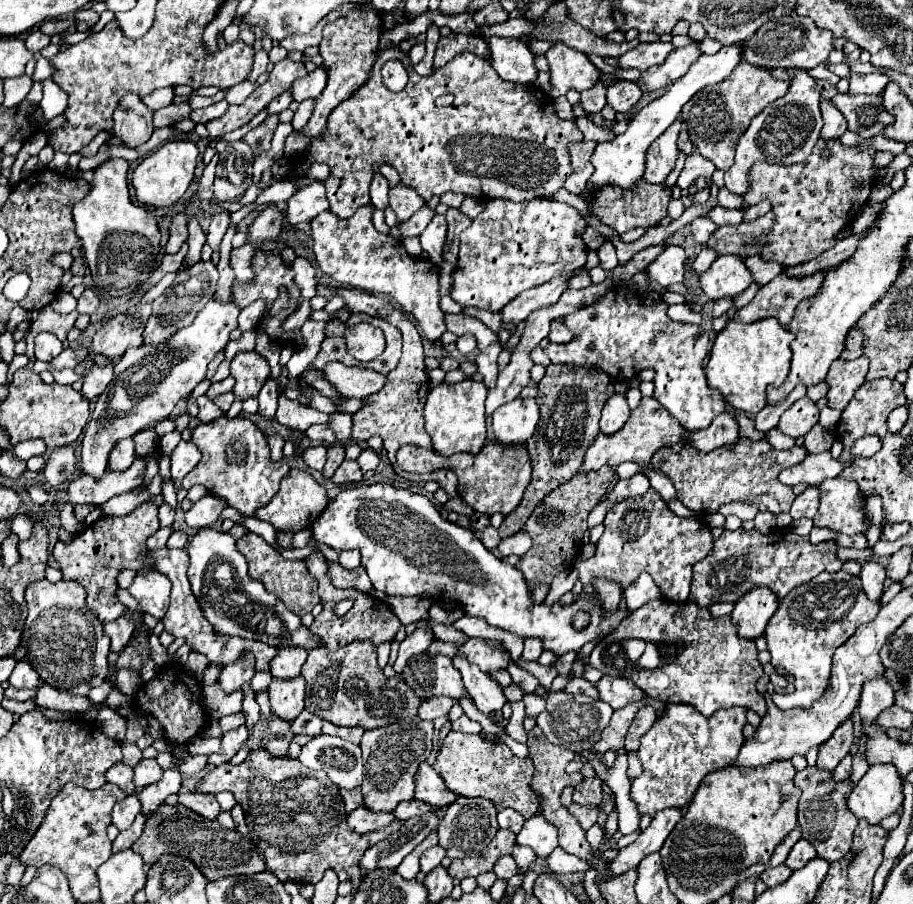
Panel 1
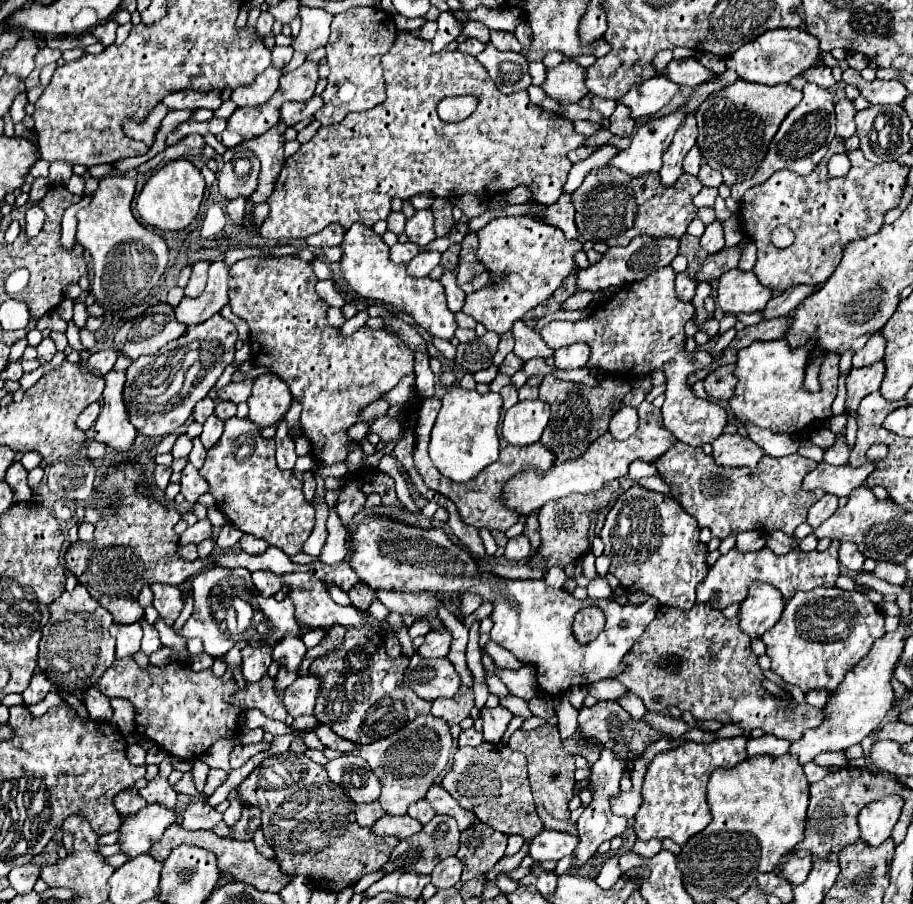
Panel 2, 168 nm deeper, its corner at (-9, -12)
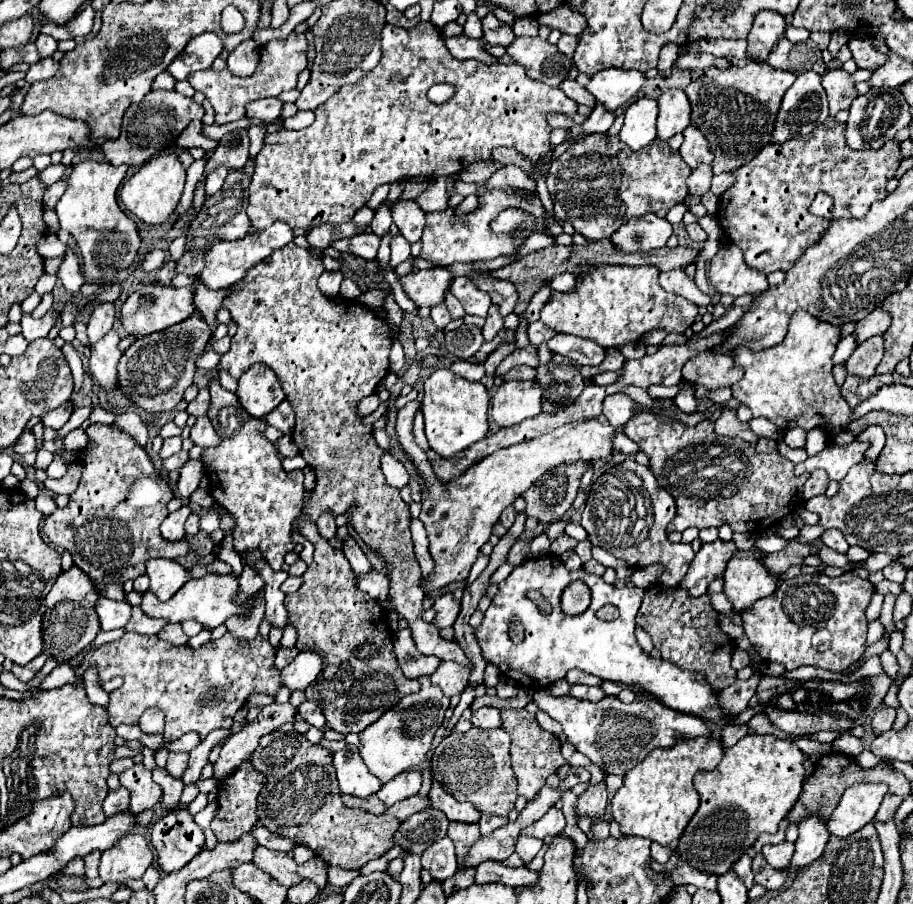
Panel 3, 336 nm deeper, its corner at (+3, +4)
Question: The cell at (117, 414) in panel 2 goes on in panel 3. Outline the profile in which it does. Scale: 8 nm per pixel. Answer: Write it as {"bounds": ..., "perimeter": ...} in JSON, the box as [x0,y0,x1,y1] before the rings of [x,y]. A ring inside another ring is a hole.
{"bounds":[90,328,122,392],"perimeter":[[[112,328],[106,336],[102,336],[98,342],[94,342],[90,346],[90,350],[92,350],[92,356],[90,356],[92,376],[96,378],[100,388],[106,392],[110,392],[116,386],[116,376],[118,376],[116,366],[122,356],[122,352],[118,350],[118,344],[120,344],[120,336]]]}

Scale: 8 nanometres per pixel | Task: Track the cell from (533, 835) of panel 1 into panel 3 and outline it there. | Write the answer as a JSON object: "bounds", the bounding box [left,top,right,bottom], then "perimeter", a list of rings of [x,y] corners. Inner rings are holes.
{"bounds":[522,808,566,840],"perimeter":[[[550,808],[544,818],[540,818],[536,824],[530,824],[528,828],[524,828],[522,834],[544,840],[544,836],[548,836],[548,834],[552,834],[552,836],[562,834],[564,832],[564,826],[566,826],[566,820],[564,820],[562,810]]]}

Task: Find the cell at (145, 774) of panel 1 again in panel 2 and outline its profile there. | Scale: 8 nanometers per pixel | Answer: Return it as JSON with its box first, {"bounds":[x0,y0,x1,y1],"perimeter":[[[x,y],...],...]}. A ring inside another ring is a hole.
{"bounds":[138,776,176,808],"perimeter":[[[156,776],[154,780],[150,780],[142,790],[138,790],[140,792],[140,796],[148,802],[148,804],[154,804],[154,802],[158,802],[158,804],[164,804],[166,808],[170,806],[170,808],[174,808],[176,806],[176,792],[174,792],[174,788],[170,786],[170,782],[168,782],[168,778],[164,778],[164,776]]]}

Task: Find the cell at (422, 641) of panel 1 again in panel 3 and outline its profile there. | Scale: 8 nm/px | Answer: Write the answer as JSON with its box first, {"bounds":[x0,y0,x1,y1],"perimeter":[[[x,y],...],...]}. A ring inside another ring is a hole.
{"bounds":[434,594,460,628],"perimeter":[[[444,594],[442,598],[438,598],[434,602],[434,610],[436,610],[436,622],[434,622],[434,626],[446,628],[446,626],[452,626],[454,620],[458,618],[460,602],[456,602],[452,594]]]}

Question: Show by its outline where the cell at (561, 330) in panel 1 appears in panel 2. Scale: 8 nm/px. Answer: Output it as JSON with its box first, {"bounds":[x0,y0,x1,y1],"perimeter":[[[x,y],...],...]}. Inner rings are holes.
{"bounds":[554,344,590,370],"perimeter":[[[570,344],[564,348],[558,348],[554,352],[554,360],[556,360],[556,368],[562,370],[572,370],[572,368],[584,368],[590,356],[590,348],[588,344]]]}

